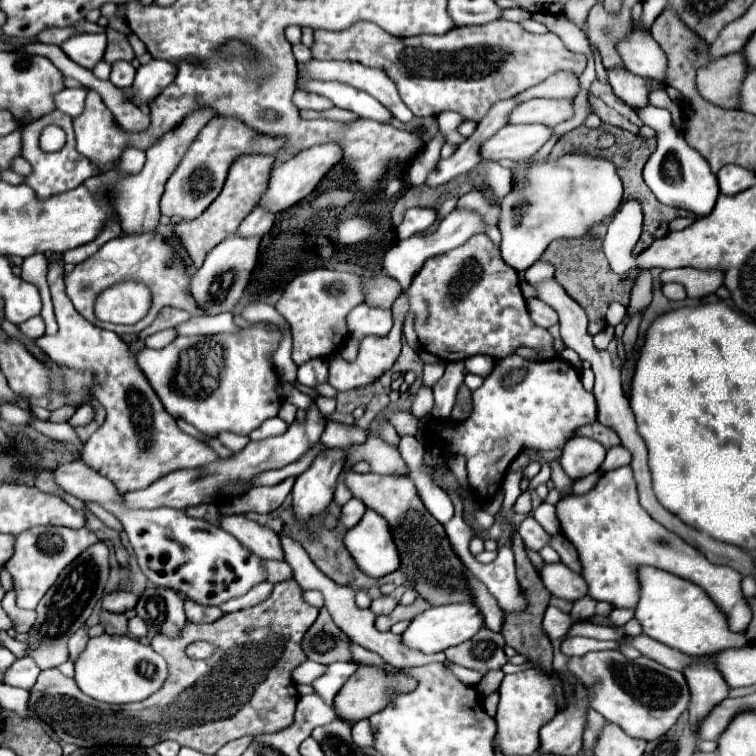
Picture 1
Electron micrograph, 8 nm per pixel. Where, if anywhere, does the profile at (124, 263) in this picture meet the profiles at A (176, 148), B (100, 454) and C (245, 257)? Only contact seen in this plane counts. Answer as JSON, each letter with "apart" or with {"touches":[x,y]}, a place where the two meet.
{"A":{"touches":[143,233]},"B":{"touches":[89,320]},"C":{"touches":[195,298]}}

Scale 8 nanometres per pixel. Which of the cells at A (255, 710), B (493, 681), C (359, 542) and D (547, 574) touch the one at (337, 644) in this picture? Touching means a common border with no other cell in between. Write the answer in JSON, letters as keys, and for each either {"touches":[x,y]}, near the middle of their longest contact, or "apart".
{"A":{"touches":[304,635]},"B":"apart","C":"apart","D":"apart"}

